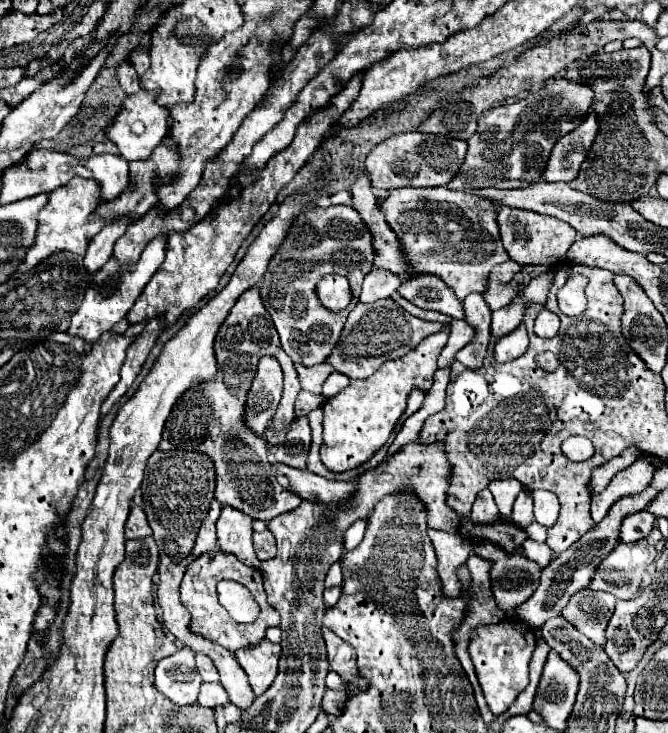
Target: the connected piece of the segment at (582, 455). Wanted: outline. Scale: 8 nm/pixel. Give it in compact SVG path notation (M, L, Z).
M573 436L562 442L563 454L573 462L585 461L594 454L592 442L583 436Z

